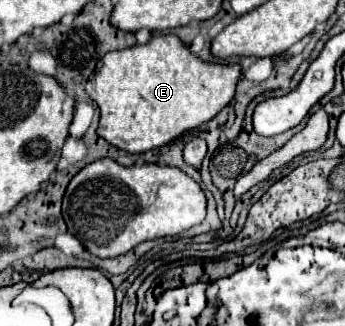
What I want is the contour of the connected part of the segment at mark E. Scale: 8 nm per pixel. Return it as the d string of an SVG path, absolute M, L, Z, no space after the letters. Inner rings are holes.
M160 35L146 45L106 53L86 91L100 107L98 135L128 153L146 153L214 119L236 95L240 79L240 63L202 61L178 35Z

